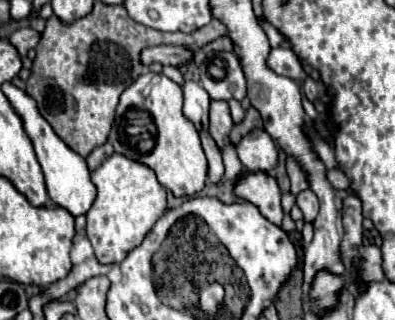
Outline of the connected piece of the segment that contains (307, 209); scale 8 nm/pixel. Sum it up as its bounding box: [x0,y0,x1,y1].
[297,188,319,222]

